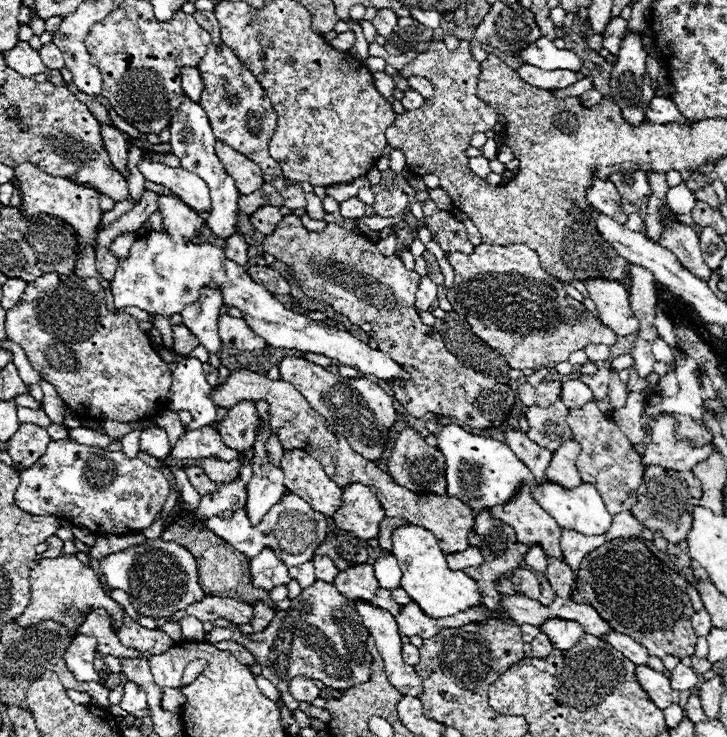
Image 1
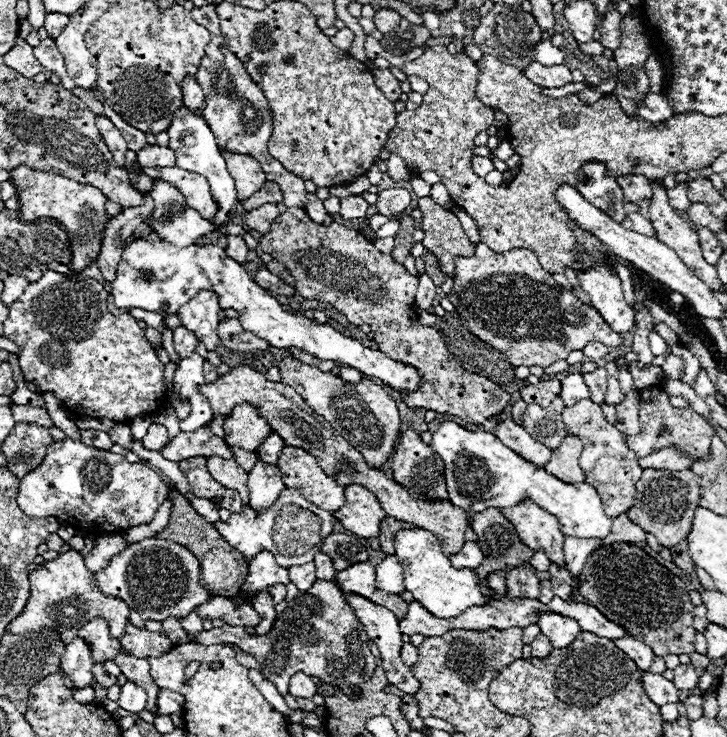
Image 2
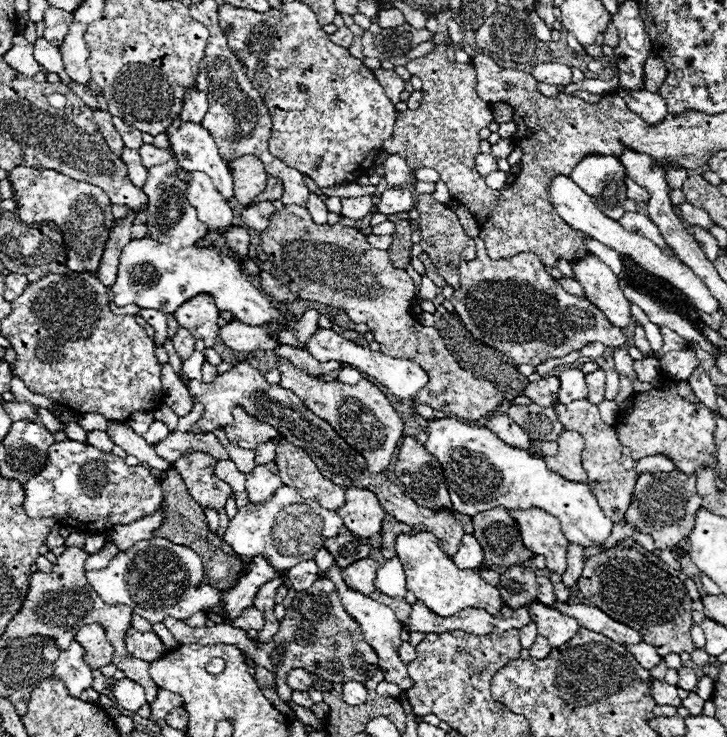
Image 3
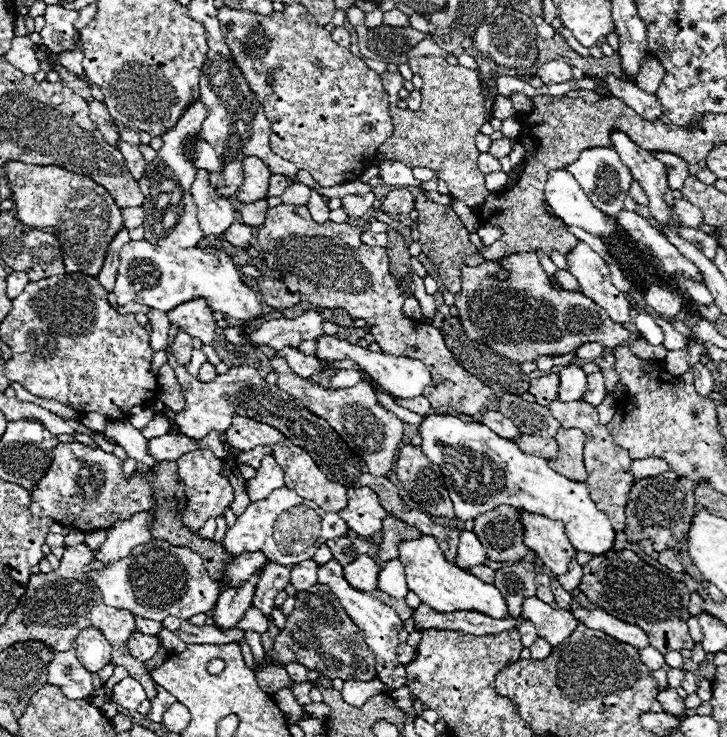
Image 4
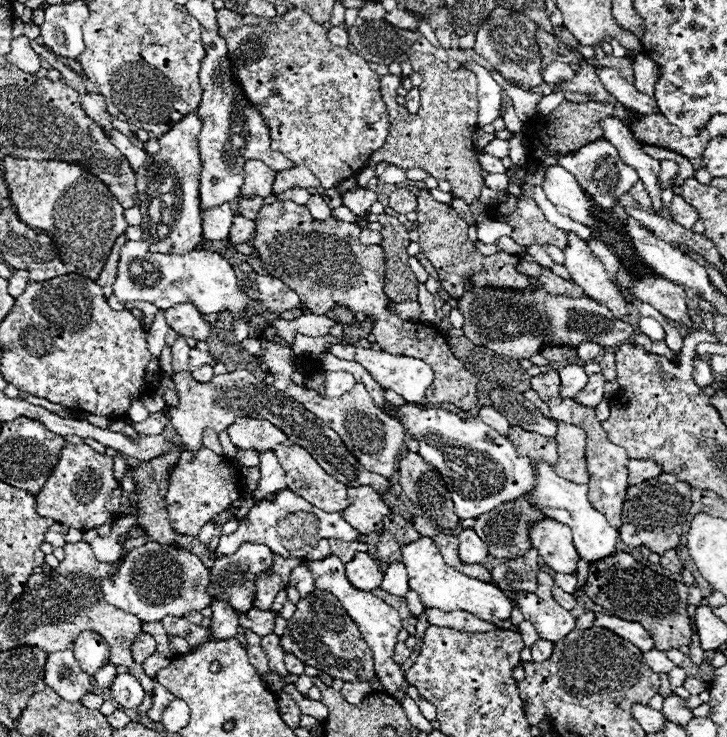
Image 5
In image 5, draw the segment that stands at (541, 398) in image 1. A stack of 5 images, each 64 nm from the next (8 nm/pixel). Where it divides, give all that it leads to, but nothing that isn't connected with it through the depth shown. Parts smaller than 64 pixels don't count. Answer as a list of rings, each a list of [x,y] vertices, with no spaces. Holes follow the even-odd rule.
[[[548,370],[540,376],[532,378],[532,390],[546,402],[550,396],[560,396],[560,376],[556,370]]]

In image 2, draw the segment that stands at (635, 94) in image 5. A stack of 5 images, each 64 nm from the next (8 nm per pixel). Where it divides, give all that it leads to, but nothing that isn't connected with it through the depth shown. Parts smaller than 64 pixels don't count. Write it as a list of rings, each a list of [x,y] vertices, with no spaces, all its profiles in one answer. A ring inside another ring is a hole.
[[[648,92],[644,96],[644,100],[638,104],[636,112],[638,112],[640,118],[644,118],[646,122],[652,122],[652,124],[658,124],[658,122],[666,120],[668,116],[674,116],[666,96],[654,94],[654,92]]]

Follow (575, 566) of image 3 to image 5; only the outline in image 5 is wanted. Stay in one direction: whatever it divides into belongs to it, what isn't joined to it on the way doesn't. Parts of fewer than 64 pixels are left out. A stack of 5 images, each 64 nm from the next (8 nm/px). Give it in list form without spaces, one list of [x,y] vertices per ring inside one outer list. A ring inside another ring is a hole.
[[[568,574],[568,576],[554,576],[556,586],[560,586],[564,592],[574,594],[576,592],[576,574]]]

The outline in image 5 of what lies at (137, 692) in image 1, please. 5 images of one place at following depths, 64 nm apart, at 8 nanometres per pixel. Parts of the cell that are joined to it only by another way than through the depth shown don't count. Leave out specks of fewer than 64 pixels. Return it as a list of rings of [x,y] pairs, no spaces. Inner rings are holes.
[[[118,674],[118,676],[114,678],[112,688],[110,688],[110,696],[112,696],[112,700],[114,700],[116,704],[120,704],[122,708],[132,708],[132,710],[134,710],[134,708],[144,700],[146,692],[144,692],[142,686],[138,684],[138,680],[132,678],[130,674]]]

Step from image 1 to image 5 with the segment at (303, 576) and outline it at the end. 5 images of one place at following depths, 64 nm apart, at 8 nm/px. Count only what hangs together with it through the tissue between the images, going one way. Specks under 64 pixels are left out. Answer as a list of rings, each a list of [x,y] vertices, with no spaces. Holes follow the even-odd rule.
[[[302,564],[302,566],[298,566],[298,568],[292,570],[290,580],[288,580],[286,586],[294,586],[300,592],[302,598],[308,598],[310,592],[314,590],[314,580],[312,580],[312,574],[308,572],[308,568]]]

